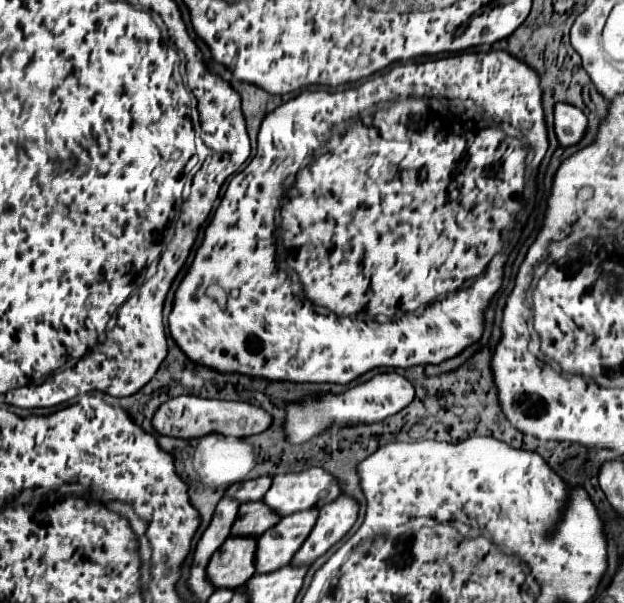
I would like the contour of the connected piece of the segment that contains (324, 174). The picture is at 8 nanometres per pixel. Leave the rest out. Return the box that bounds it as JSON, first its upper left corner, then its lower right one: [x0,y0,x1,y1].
[169,50,549,385]

